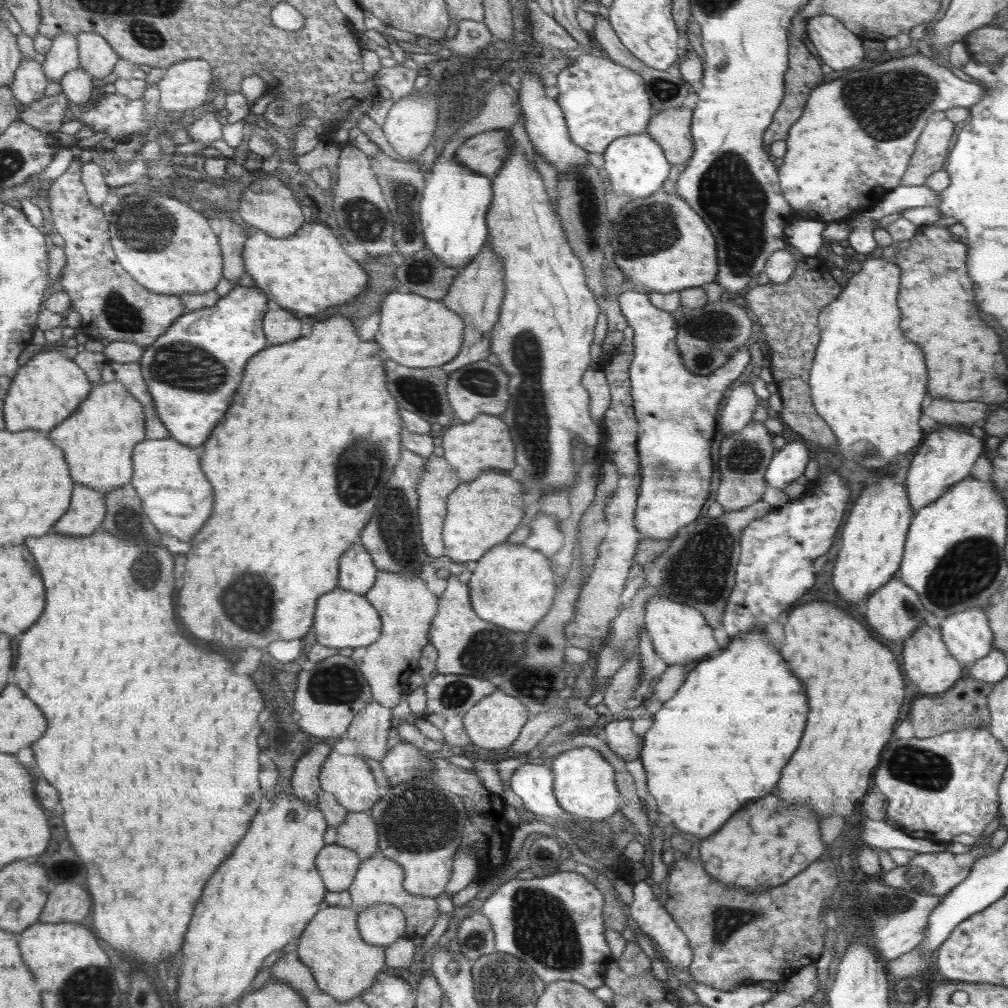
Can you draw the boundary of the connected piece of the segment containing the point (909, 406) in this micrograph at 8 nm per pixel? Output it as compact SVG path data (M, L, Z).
M868 256L861 262L860 271L849 278L843 291L820 311L817 322L821 335L809 373L811 399L817 413L836 435L840 446L837 454L864 468L884 468L898 454L916 449L924 436L918 419L923 413L920 410L928 376L920 348L900 332L900 310L896 304L900 277L900 267L892 259Z

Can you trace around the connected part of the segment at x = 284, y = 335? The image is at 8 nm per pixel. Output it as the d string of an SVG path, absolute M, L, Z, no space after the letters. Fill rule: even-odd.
M282 308L271 310L263 316L263 331L267 333L268 345L284 344L302 334L302 322Z

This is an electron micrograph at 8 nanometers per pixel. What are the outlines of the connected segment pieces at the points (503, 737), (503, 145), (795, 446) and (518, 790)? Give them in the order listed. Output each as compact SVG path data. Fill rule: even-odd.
M498 688L491 695L480 700L480 703L477 703L463 717L463 723L466 725L472 744L491 751L499 748L510 748L512 742L519 738L518 734L527 722L528 712L526 712L522 702L505 692L500 692Z
M500 129L468 137L454 152L454 160L489 179L506 163L514 145L511 136Z
M792 435L791 440L775 451L765 472L765 484L784 490L793 480L803 475L811 456L812 451L807 442L800 436Z
M549 763L521 765L514 771L510 781L514 794L522 798L528 811L533 812L538 818L565 820L568 817L555 797L553 784L553 772Z

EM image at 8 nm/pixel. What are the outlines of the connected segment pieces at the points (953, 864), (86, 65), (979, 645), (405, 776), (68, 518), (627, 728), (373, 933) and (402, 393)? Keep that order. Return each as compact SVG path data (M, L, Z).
M988 847L972 848L966 854L951 854L950 852L934 853L918 853L908 863L897 866L896 868L886 872L884 876L884 885L893 886L894 888L904 888L911 890L917 894L925 894L932 896L944 897L949 893L951 888L963 882L969 875L975 860L982 857L982 852L986 852Z
M81 32L77 36L80 67L96 82L108 76L119 61L119 56L108 41L97 32Z
M968 608L941 621L942 640L964 670L993 650L993 633L984 610Z
M403 739L383 755L384 758L381 758L380 764L390 785L406 782L420 774L431 775L436 762L436 759L422 757L416 745Z
M76 485L71 507L52 530L68 536L94 534L106 518L106 494L84 485Z
M618 719L605 726L606 742L612 752L626 762L636 760L641 755L641 740L631 729L631 720Z
M375 904L358 910L358 923L363 939L382 947L390 946L406 935L404 913L390 904Z
M384 358L386 370L387 388L399 403L399 408L408 410L420 416L430 424L439 424L444 428L452 426L452 420L456 417L447 395L447 382L449 374L442 372L442 368L407 368L392 362L390 358Z

